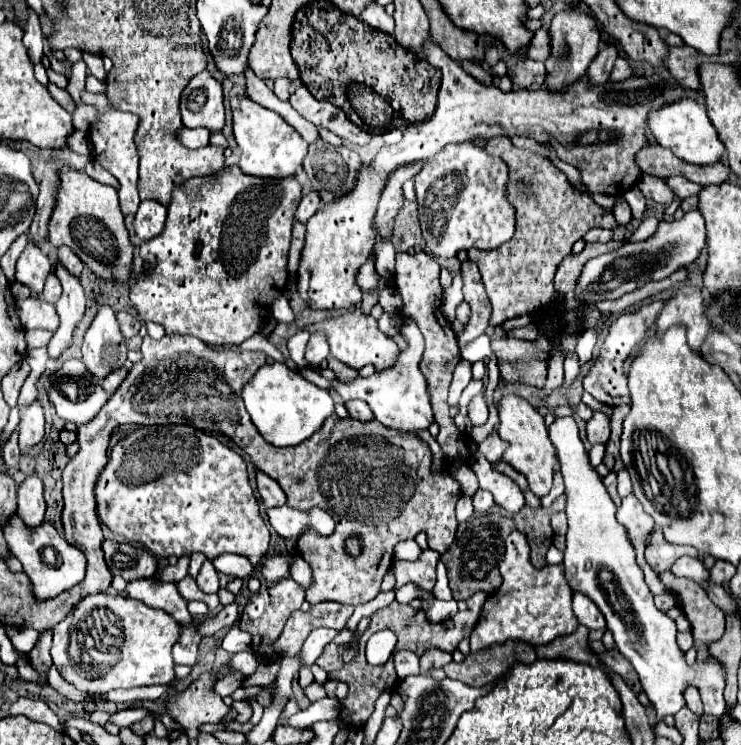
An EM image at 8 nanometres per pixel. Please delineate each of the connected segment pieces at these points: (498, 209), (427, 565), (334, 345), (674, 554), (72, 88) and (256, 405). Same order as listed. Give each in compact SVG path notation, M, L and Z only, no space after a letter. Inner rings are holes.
M472 142L450 144L426 162L414 178L426 250L436 258L454 258L460 250L490 250L514 234L514 206L506 198L508 166Z
M428 548L428 550L424 550L422 556L420 556L418 560L414 560L414 562L398 562L398 560L396 560L396 562L394 562L394 574L396 574L396 586L394 586L394 590L398 590L400 586L404 586L404 584L400 584L400 582L412 582L412 584L416 584L420 590L432 592L434 582L436 582L436 562L438 562L438 558L440 558L440 554Z
M356 308L356 312L348 312L340 318L330 318L320 324L310 324L310 326L306 326L306 330L310 334L324 332L328 338L328 344L330 344L330 354L354 370L360 370L366 364L372 364L376 368L376 372L388 370L394 366L394 360L400 354L400 348L396 346L396 342L378 330L376 320L372 316L364 316L358 308Z
M654 528L652 536L650 536L650 546L646 548L646 562L650 564L650 568L656 574L662 574L662 572L670 570L674 560L684 556L684 554L698 556L698 550L692 548L692 546L674 546L674 544L664 540L660 528Z
M80 60L80 62L74 62L72 64L72 70L70 70L70 78L68 78L68 85L66 90L70 92L72 100L76 102L76 106L82 106L82 104L94 104L94 108L98 110L98 118L96 122L92 124L96 128L96 134L90 134L90 140L92 140L92 156L98 164L102 164L112 176L118 178L120 182L120 190L118 190L118 196L120 196L120 208L124 212L124 216L128 214L134 214L138 210L138 204L140 204L140 198L138 198L138 154L136 154L136 146L134 146L134 132L136 132L136 126L138 126L138 116L130 114L130 112L122 112L122 110L116 110L110 100L106 98L106 94L92 94L86 90L84 86L84 78L86 78L86 62Z
M284 362L264 364L254 374L250 384L246 384L242 398L254 426L264 436L264 440L274 446L296 446L304 442L318 428L322 428L328 416L334 414L330 392L306 382L300 374L290 370Z

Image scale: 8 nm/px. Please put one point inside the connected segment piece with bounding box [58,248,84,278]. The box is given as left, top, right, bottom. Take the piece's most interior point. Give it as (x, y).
(67, 259)

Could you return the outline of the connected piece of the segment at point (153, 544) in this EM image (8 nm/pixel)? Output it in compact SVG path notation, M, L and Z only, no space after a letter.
M188 424L144 426L120 438L96 480L94 492L100 522L110 532L146 546L158 558L182 558L192 552L202 552L208 560L214 560L220 554L232 552L250 558L256 566L270 548L268 526L258 512L258 500L254 498L246 472L246 460L216 436Z

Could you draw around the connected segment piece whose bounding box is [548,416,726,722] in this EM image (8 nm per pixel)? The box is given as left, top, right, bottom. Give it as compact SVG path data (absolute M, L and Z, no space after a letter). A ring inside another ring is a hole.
M556 416L548 428L550 440L556 448L560 460L560 472L566 486L566 550L564 550L564 572L572 592L588 596L604 614L608 630L614 634L616 648L634 666L640 676L642 688L656 710L656 720L660 722L666 714L676 714L684 706L686 686L696 686L704 702L704 712L712 716L722 716L724 710L724 672L716 658L704 664L686 666L684 654L676 644L676 624L670 616L654 606L654 596L644 582L642 568L636 564L634 546L622 524L616 520L616 506L608 496L602 476L590 464L590 456L578 434L574 418ZM602 572L610 572L614 580L604 584L600 580Z

